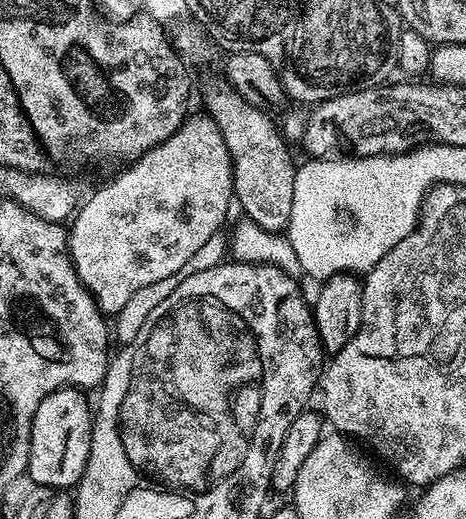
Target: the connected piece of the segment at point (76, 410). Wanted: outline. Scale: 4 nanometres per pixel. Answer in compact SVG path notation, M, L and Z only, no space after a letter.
M74 387L53 391L37 407L33 415L31 428L31 457L27 460L26 476L36 481L36 486L56 491L67 491L78 486L81 475L87 466L91 454L91 427L93 424L92 406L87 406L87 401L82 392Z

